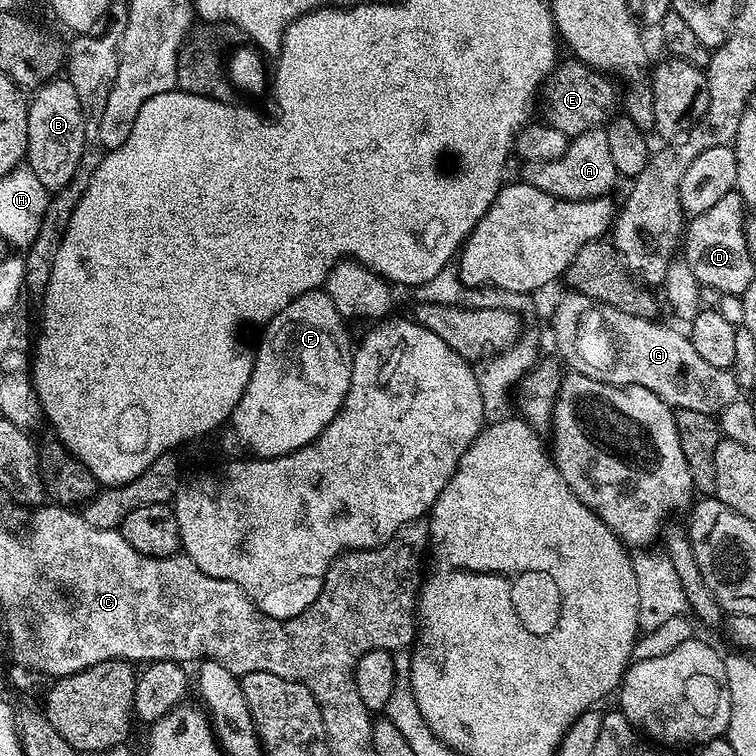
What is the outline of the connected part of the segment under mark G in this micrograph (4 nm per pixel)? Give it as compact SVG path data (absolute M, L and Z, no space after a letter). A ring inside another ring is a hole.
M568 290L565 293L552 312L552 336L556 339L557 350L566 359L573 360L576 363L573 365L579 366L587 375L621 386L637 384L643 388L649 388L651 392L660 392L665 380L670 387L677 388L677 400L674 400L677 409L689 408L699 412L718 414L727 404L738 399L734 372L706 362L698 354L698 350L694 350L691 339L685 333L683 336L678 329L671 328L668 324L660 324L661 322L647 320L641 316L631 316L618 308L611 306L603 308L597 301L583 296L580 292ZM604 344L608 344L608 364L604 361Z

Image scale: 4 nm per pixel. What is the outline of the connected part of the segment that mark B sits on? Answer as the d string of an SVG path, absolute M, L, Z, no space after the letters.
M67 78L49 80L35 89L28 106L28 154L26 167L34 170L34 178L48 188L49 193L66 188L78 170L78 162L86 147L84 125L86 113L78 102L78 90Z

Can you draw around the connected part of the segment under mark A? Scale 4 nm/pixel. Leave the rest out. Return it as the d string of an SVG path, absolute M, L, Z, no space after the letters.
M603 127L591 128L571 137L564 155L557 160L529 160L523 165L519 179L525 184L538 186L559 200L593 200L595 196L608 196L618 181L614 158L610 158L610 142L606 142Z

